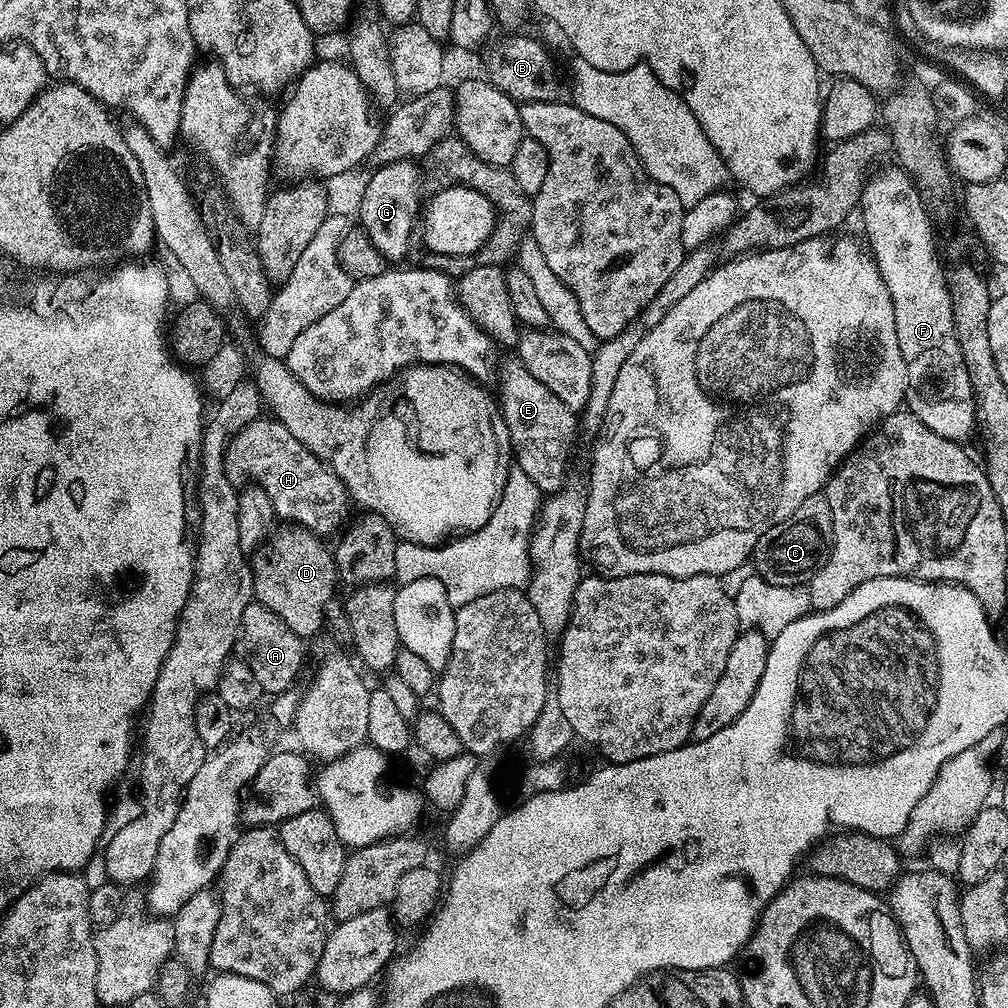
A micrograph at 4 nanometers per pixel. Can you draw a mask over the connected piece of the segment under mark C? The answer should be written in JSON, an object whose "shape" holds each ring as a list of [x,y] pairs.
{"shape":[[[823,494],[806,498],[790,518],[770,526],[762,538],[758,538],[756,549],[750,560],[754,565],[755,575],[768,583],[778,586],[794,587],[807,585],[813,574],[824,565],[828,551],[832,548],[832,515],[830,502]]]}

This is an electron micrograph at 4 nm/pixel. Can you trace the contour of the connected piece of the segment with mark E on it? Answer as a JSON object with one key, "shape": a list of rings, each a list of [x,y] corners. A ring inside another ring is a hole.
{"shape":[[[519,358],[506,361],[504,369],[500,372],[498,403],[508,427],[508,442],[512,445],[515,467],[526,470],[526,474],[530,474],[531,480],[540,487],[541,493],[551,494],[560,491],[565,487],[564,475],[568,472],[568,459],[571,458],[572,447],[576,444],[577,413],[572,412],[570,406],[566,406],[560,398],[550,394],[550,390],[546,390],[546,386],[542,386],[542,382],[538,382],[538,378],[530,374],[530,370],[526,370]]]}

